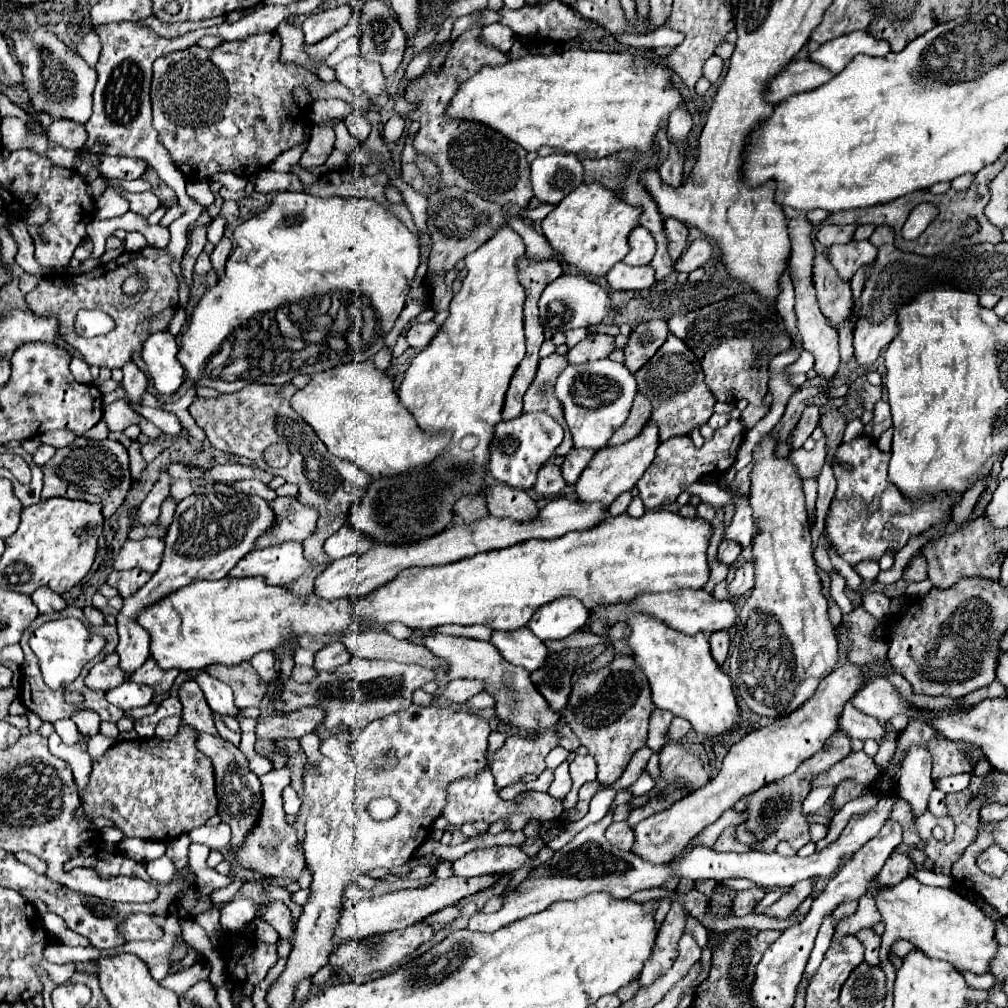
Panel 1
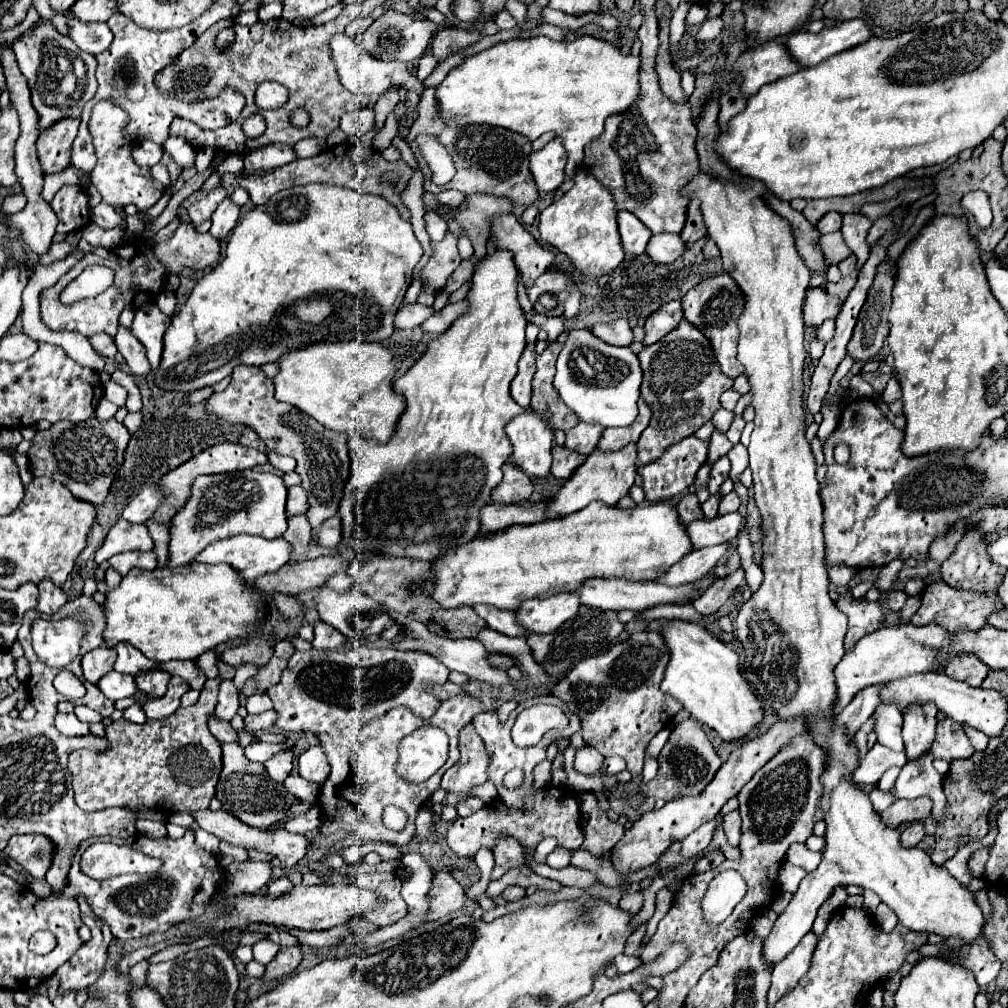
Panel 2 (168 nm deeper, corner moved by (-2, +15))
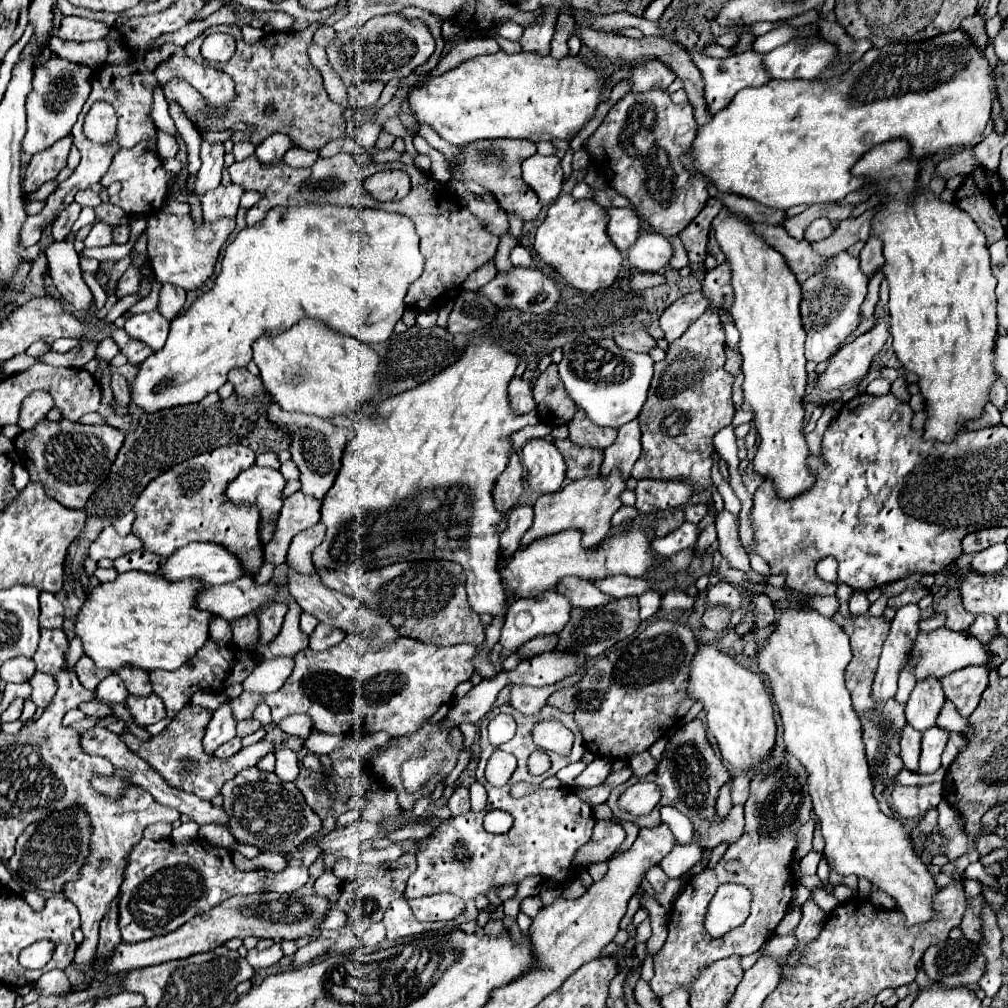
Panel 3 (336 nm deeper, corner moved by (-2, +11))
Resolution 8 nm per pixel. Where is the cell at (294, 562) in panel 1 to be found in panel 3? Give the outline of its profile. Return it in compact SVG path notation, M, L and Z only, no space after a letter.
M190 543L170 555L162 575L168 581L198 577L206 585L222 585L244 577L244 565L236 553L212 543Z

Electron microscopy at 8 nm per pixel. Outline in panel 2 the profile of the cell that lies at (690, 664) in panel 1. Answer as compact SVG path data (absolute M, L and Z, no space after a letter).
M670 621L662 627L662 635L670 649L670 663L664 671L660 689L676 697L696 721L714 729L724 741L738 741L754 735L756 725L764 717L764 709L742 675L738 655L696 623Z

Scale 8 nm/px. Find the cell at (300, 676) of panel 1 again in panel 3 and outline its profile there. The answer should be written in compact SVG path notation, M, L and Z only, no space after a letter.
M296 603L288 605L288 613L280 635L272 641L272 645L258 647L258 653L262 655L264 661L270 661L274 657L294 657L298 651L308 647L308 637L300 631L300 625L298 625L300 613L302 609Z

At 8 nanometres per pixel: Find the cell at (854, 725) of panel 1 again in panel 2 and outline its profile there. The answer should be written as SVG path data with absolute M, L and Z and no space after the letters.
M878 705L876 709L878 721L874 727L874 733L878 735L878 743L894 749L904 751L902 741L902 709L898 705Z

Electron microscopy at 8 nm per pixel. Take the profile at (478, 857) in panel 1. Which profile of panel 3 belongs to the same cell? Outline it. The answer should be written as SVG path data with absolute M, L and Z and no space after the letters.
M596 821L594 835L588 845L582 845L574 857L574 867L584 867L590 863L608 861L622 845L626 833L616 821Z

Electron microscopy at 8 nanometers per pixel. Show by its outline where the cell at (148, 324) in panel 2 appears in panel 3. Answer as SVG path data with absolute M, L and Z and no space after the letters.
M154 311L154 313L138 313L126 319L124 329L132 339L146 343L152 351L160 351L168 337L168 325L170 323L158 311Z

